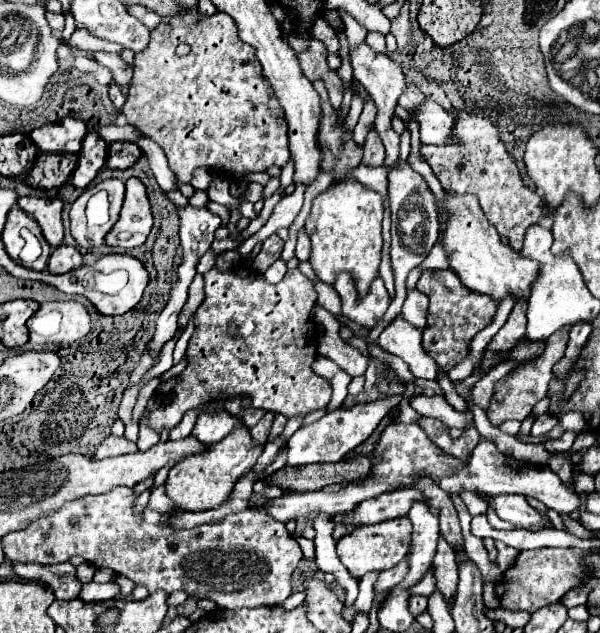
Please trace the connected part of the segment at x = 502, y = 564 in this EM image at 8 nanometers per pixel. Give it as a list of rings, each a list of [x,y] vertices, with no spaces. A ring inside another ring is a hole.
[[[496,542],[496,548],[498,548],[498,568],[502,572],[506,572],[508,568],[514,566],[514,562],[516,562],[516,558],[518,558],[520,552],[514,550],[514,548],[510,548],[510,546],[506,546],[506,544],[502,544],[502,542]]]

